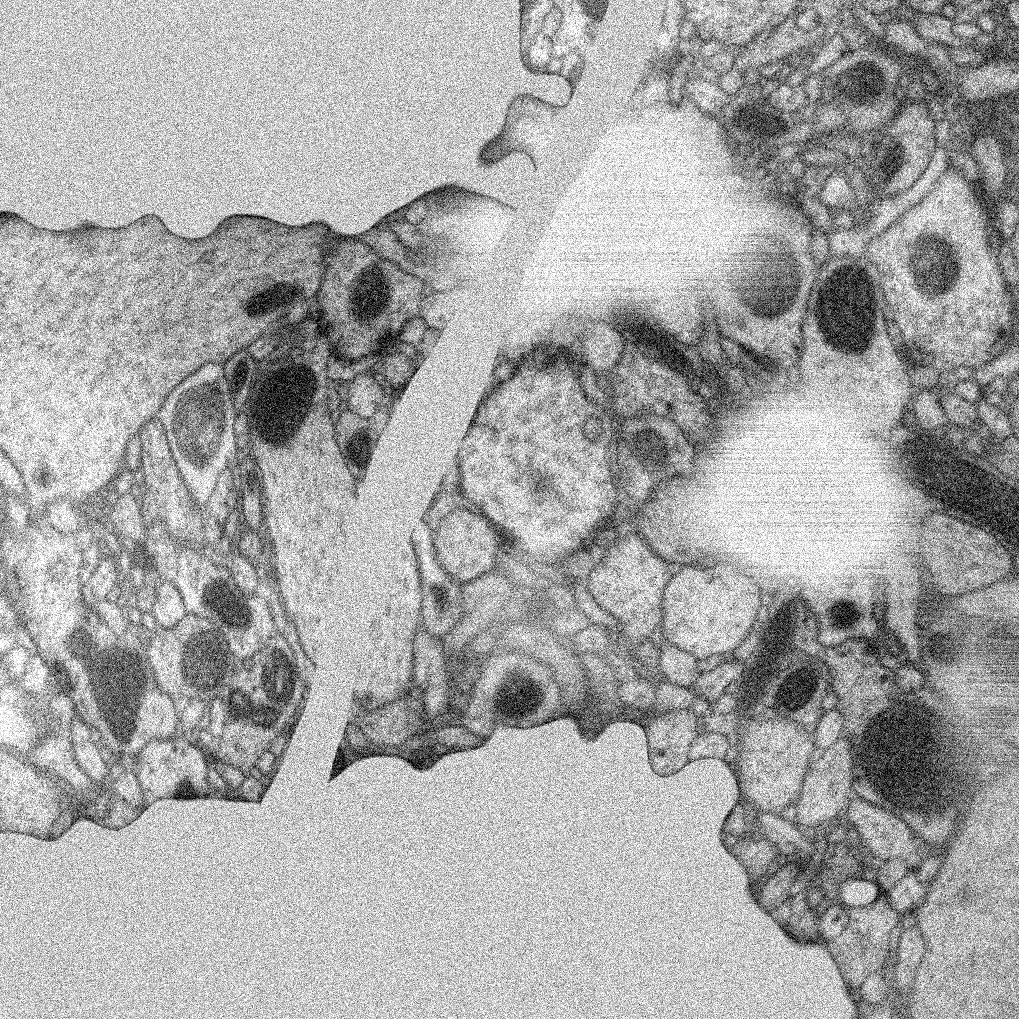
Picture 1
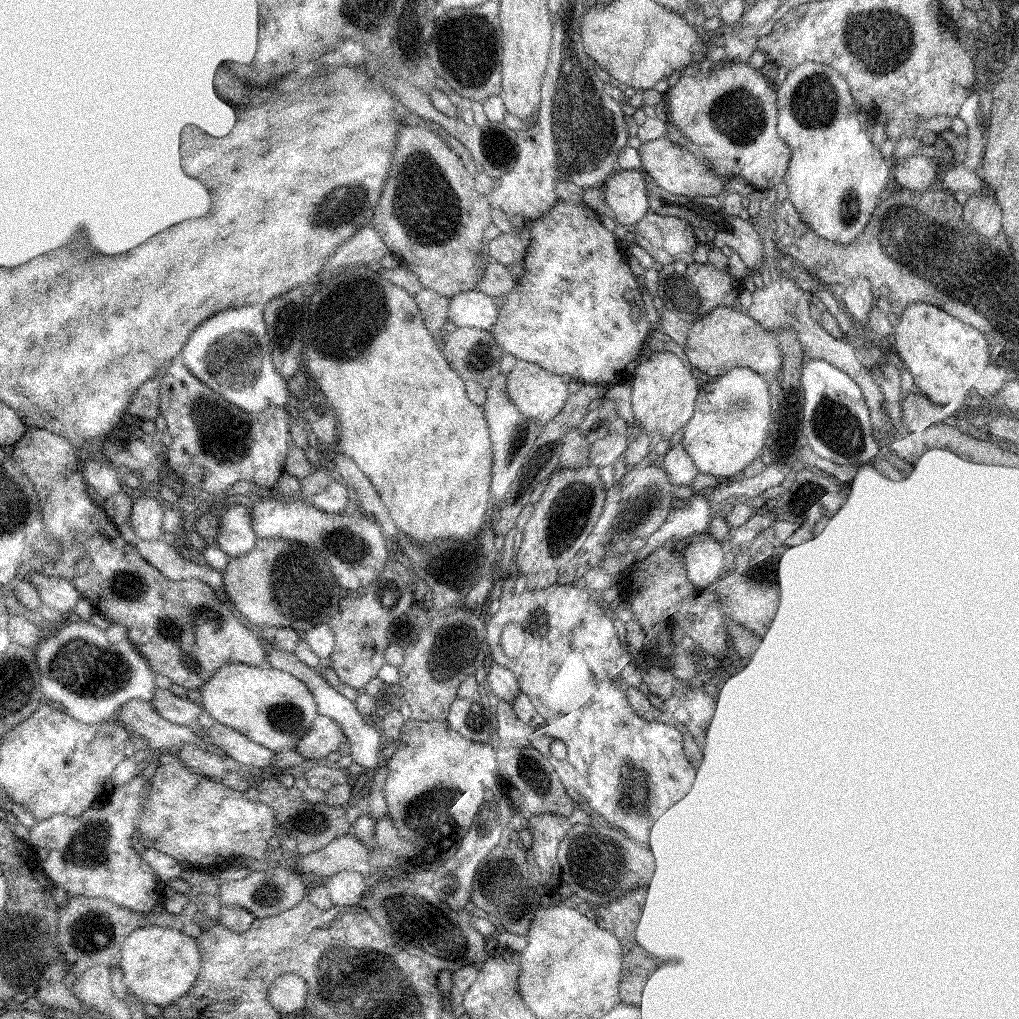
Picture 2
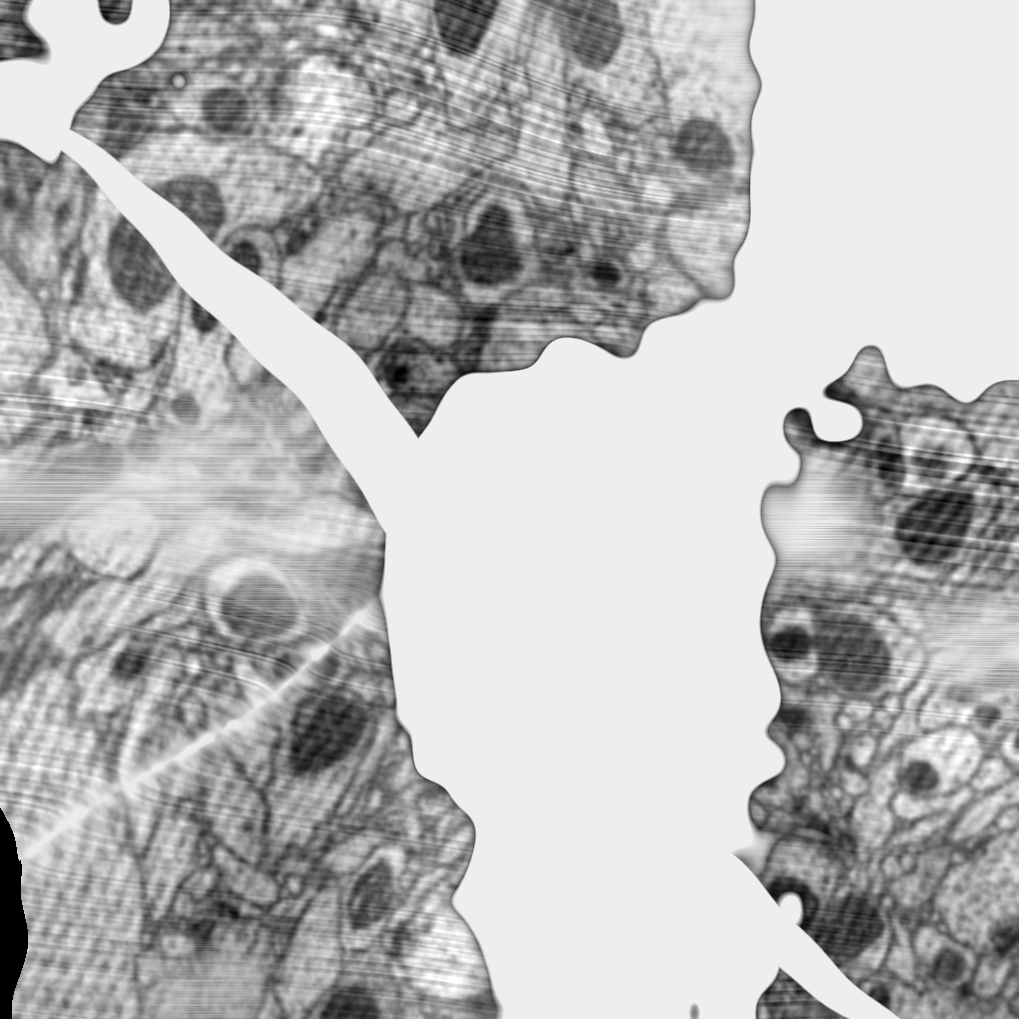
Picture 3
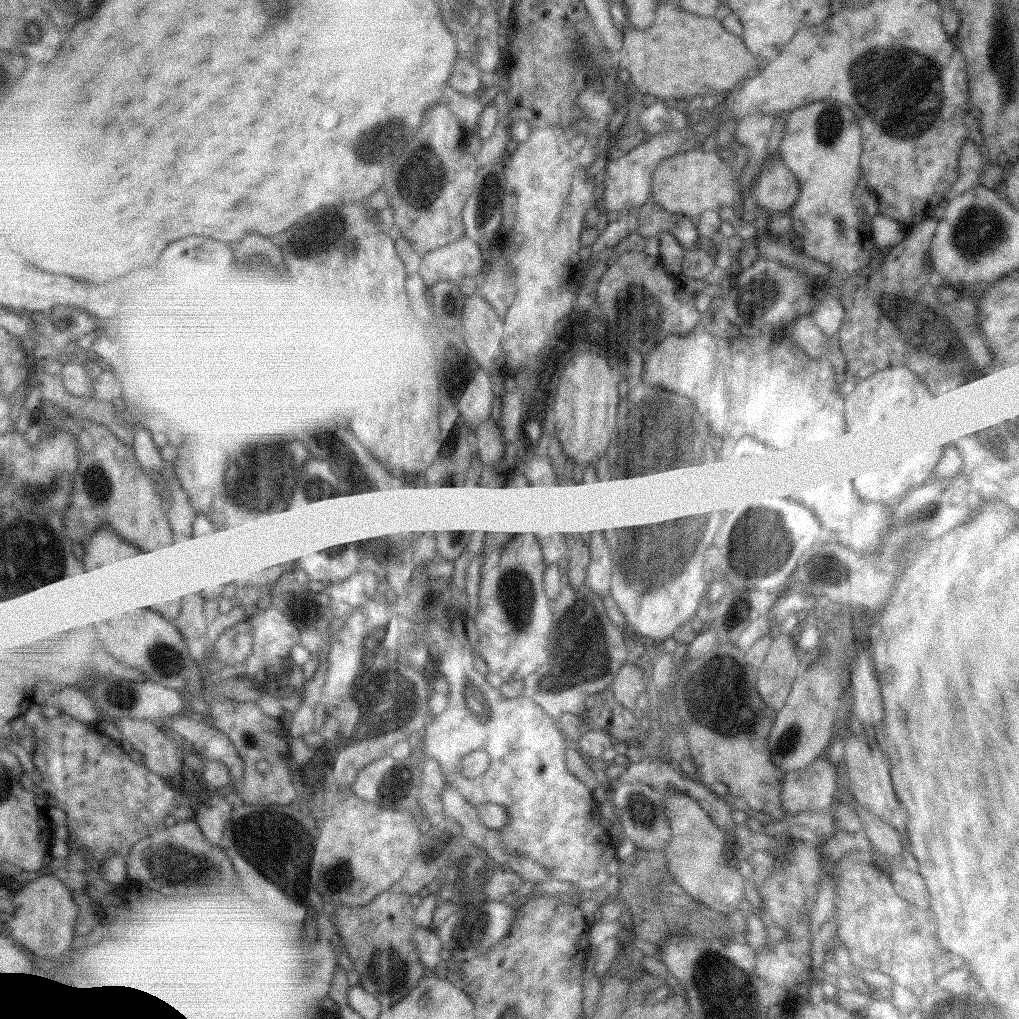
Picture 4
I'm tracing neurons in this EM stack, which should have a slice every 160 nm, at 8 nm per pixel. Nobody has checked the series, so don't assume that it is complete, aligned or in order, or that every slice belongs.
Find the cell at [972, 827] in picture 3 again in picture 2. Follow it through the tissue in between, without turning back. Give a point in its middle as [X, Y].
[139, 717]

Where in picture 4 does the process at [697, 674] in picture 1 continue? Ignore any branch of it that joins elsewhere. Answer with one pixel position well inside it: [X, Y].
[598, 575]

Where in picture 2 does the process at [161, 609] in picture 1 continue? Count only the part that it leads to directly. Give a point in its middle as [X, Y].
[237, 533]

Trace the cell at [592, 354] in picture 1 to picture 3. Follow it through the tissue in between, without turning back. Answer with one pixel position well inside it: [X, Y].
[431, 315]

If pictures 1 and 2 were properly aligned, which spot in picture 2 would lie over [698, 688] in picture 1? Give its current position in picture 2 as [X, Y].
[706, 497]

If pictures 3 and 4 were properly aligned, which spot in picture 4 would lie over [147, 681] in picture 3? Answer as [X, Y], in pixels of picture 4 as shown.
[846, 601]

